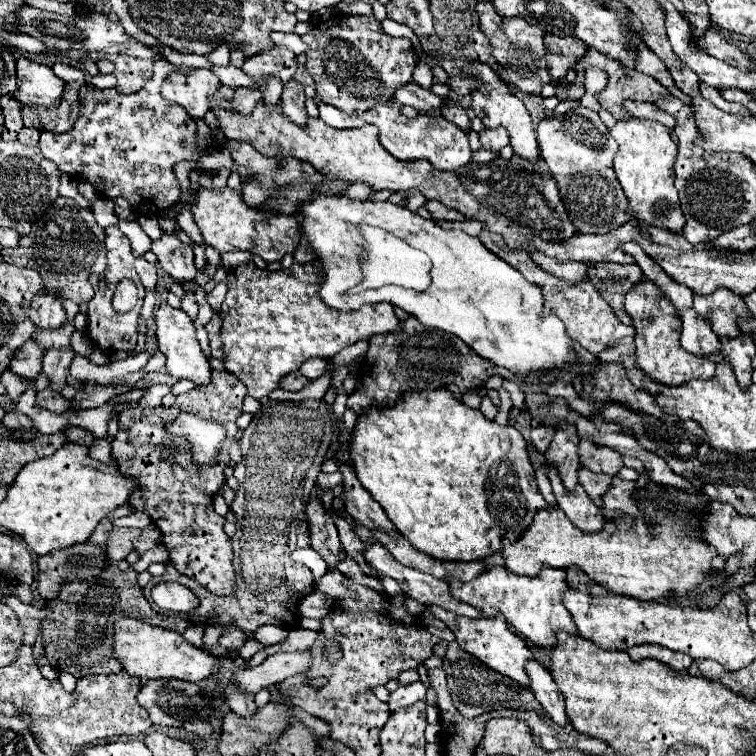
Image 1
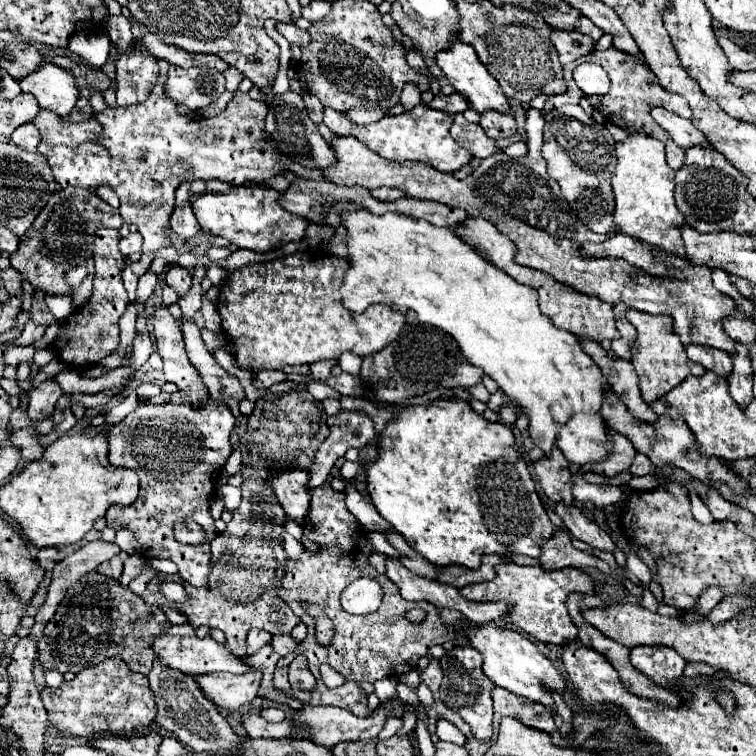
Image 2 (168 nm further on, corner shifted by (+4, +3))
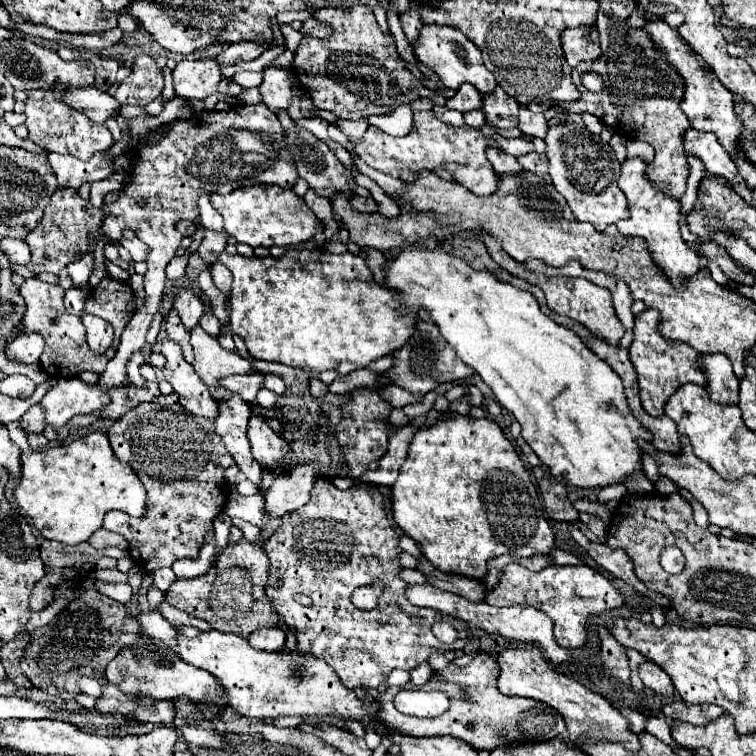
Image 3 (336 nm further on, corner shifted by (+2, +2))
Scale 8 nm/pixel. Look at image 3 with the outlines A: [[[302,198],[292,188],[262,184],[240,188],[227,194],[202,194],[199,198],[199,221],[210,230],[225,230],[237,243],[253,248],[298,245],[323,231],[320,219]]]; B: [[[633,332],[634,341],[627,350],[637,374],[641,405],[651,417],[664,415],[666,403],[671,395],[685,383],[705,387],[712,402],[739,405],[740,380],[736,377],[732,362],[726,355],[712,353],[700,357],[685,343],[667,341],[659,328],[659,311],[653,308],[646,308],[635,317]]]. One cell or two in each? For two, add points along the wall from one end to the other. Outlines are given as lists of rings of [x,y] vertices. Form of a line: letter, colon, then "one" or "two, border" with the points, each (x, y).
A: two, border (209, 195), (208, 198), (211, 204), (222, 218), (224, 229)
B: two, border (701, 357), (702, 370), (706, 377), (705, 388)

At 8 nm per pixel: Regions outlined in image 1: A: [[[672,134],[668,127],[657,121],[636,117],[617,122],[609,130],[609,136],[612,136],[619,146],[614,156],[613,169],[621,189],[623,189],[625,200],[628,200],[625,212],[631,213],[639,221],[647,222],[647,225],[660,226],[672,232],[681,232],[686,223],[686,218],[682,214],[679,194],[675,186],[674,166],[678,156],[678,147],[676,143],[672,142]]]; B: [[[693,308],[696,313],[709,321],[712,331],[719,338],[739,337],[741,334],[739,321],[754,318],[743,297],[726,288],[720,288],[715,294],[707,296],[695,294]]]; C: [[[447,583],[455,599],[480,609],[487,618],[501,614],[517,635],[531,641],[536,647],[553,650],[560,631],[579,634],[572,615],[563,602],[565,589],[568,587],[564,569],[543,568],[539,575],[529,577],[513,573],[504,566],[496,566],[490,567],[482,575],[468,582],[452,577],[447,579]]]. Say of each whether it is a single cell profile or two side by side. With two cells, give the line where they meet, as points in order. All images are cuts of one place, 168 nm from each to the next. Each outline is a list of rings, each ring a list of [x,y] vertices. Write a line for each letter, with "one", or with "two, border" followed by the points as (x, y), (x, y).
A: one
B: one
C: one

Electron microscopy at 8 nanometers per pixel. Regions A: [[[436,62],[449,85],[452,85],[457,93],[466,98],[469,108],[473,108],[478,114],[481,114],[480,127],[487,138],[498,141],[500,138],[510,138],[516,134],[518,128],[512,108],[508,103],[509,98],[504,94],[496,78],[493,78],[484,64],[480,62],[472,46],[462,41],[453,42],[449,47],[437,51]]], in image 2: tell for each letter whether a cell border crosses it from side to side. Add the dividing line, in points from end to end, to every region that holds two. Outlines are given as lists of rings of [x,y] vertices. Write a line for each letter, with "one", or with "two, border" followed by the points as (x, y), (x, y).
A: two, border (511, 111), (501, 112), (488, 109), (481, 115)

